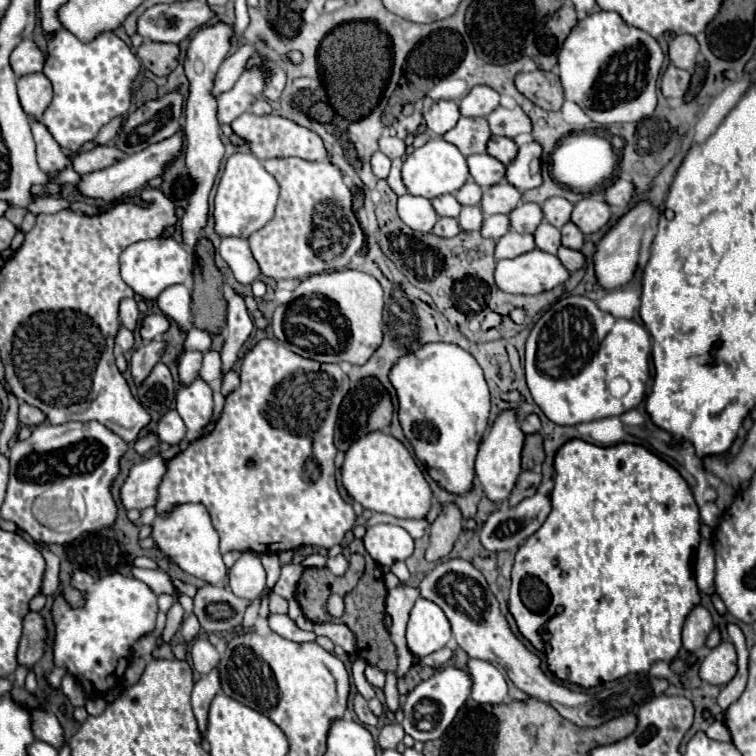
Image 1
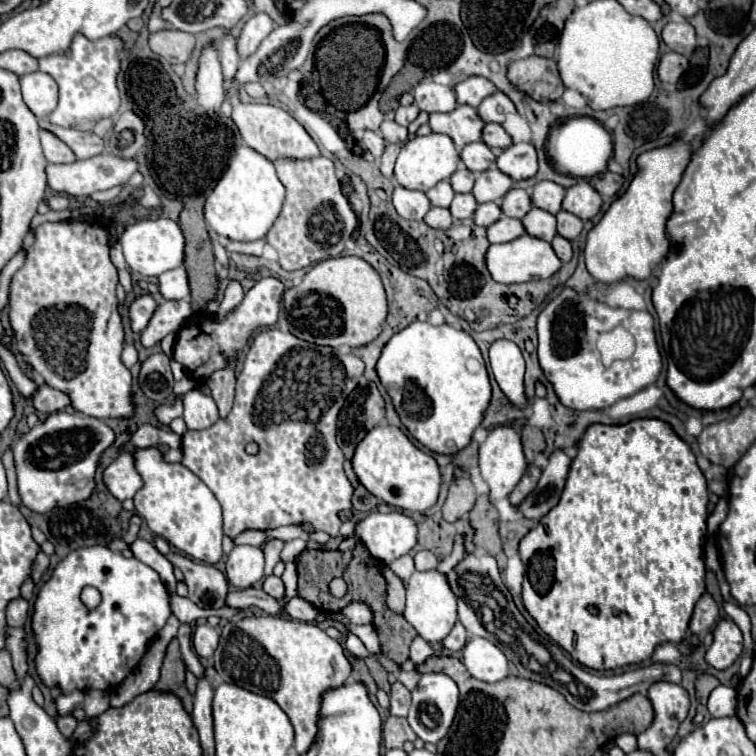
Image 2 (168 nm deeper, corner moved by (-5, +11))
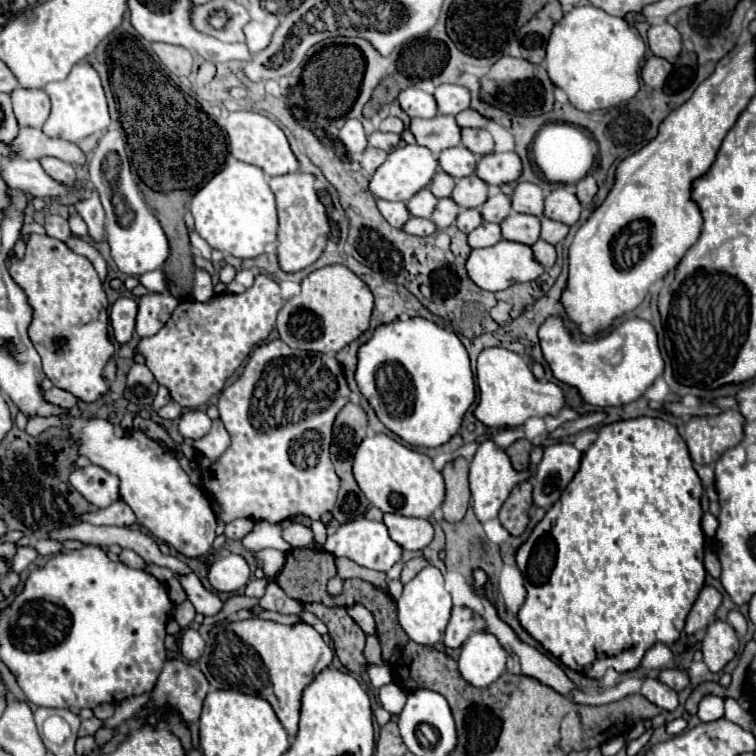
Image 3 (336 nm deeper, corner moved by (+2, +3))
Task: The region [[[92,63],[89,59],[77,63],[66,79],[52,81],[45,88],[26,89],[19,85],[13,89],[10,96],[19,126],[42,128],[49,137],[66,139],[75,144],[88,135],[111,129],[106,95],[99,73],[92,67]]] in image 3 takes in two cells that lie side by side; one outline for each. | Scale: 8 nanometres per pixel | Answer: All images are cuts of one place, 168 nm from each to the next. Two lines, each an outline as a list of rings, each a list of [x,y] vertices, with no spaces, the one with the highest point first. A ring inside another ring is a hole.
[[[89,59],[79,62],[71,68],[66,79],[45,85],[44,91],[49,95],[51,103],[49,117],[42,128],[45,135],[77,144],[88,135],[111,129],[106,95],[99,73],[92,67],[92,63]]]
[[[20,85],[10,94],[12,108],[20,127],[43,128],[50,114],[50,98],[44,88],[26,89]]]

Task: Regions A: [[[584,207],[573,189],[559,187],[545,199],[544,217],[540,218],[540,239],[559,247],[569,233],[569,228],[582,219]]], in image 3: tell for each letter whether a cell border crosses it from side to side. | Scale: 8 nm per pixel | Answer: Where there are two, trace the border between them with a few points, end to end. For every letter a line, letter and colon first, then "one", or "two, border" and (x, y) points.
A: two, border (544, 217), (547, 216), (564, 222), (569, 226)

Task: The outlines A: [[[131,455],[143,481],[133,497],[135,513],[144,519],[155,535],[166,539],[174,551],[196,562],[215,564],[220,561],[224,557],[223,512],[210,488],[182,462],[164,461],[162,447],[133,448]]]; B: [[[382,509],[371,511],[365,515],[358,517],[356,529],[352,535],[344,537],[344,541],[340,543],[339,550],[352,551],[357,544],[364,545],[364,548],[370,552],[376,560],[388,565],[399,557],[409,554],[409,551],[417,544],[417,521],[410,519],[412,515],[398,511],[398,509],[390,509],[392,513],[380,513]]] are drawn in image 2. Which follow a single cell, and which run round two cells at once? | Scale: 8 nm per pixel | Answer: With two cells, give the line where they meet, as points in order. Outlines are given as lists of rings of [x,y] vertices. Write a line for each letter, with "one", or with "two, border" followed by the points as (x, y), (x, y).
A: one
B: one

